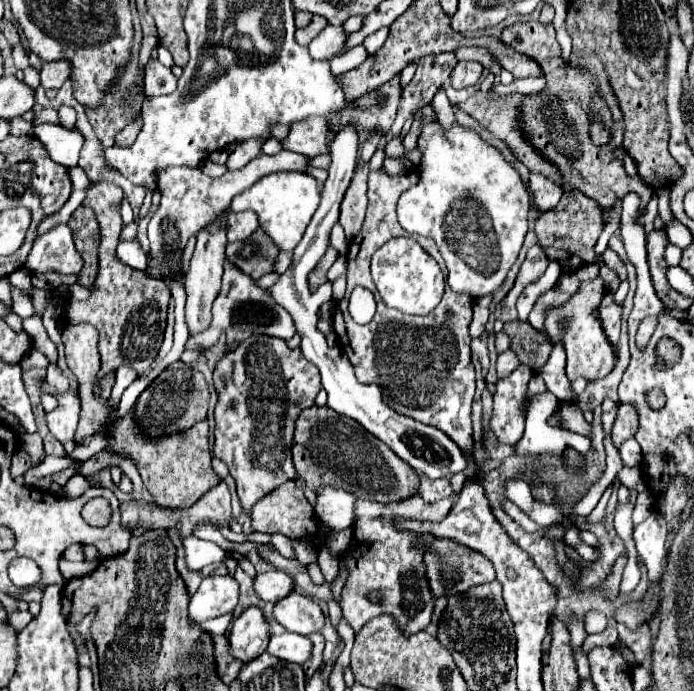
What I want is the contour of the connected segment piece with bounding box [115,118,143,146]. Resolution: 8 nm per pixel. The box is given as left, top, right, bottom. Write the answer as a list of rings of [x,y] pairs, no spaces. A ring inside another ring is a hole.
[[[137,118],[133,124],[131,124],[131,130],[121,130],[119,134],[117,134],[117,140],[115,140],[115,144],[117,146],[131,146],[133,142],[135,142],[135,138],[137,138],[137,134],[139,134],[139,130],[141,130],[141,124],[143,120],[141,118]]]

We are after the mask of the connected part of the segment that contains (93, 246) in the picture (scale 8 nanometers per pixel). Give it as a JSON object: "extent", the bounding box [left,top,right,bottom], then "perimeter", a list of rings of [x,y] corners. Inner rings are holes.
{"extent":[69,206,99,286],"perimeter":[[[79,206],[71,218],[69,228],[73,230],[75,246],[79,248],[79,254],[85,258],[83,270],[77,274],[79,286],[89,286],[95,280],[97,274],[97,242],[99,242],[99,224],[95,220],[95,214],[87,206]]]}

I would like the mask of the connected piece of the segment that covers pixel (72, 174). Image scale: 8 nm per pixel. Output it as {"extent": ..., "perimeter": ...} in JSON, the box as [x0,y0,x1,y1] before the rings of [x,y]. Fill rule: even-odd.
{"extent":[69,166,89,190],"perimeter":[[[75,166],[75,168],[69,170],[69,178],[71,178],[71,186],[73,186],[75,190],[83,190],[83,188],[87,188],[87,184],[89,184],[87,174],[85,174],[79,166]]]}

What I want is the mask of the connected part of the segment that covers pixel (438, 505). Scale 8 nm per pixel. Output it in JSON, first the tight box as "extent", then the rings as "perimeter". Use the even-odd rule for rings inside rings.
{"extent":[341,494,453,634],"perimeter":[[[413,494],[411,498],[403,502],[391,502],[391,504],[379,504],[371,500],[357,500],[355,504],[355,524],[353,524],[353,546],[345,554],[345,562],[349,568],[349,578],[343,586],[341,594],[341,610],[347,618],[349,626],[359,632],[361,626],[365,626],[371,618],[389,614],[397,620],[397,624],[403,628],[403,632],[415,634],[423,630],[431,622],[433,612],[433,594],[429,590],[425,568],[421,562],[421,550],[411,550],[413,536],[417,538],[433,538],[431,534],[415,534],[415,532],[399,532],[391,526],[391,520],[395,516],[401,518],[419,518],[419,520],[443,520],[451,506],[453,496],[443,498],[439,502],[425,502],[421,496]],[[379,590],[383,594],[381,604],[373,604],[367,600],[367,592]]]}

